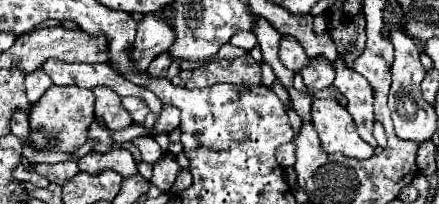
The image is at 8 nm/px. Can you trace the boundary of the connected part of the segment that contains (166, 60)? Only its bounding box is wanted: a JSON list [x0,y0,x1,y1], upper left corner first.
[147,52,171,76]

